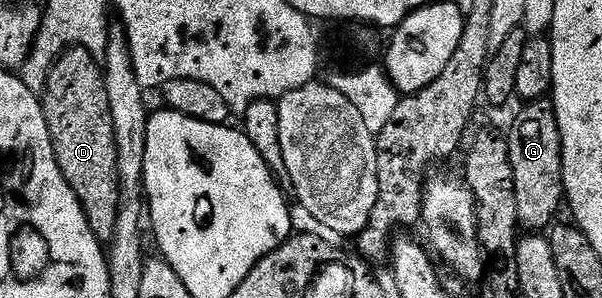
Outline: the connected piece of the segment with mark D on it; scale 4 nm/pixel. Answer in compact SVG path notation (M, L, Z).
M68 47L53 65L49 73L47 90L41 96L45 121L53 141L57 165L69 181L73 193L83 206L85 217L100 241L115 238L115 222L119 216L119 174L117 173L117 145L113 133L113 113L109 109L107 76L100 60L84 47Z

